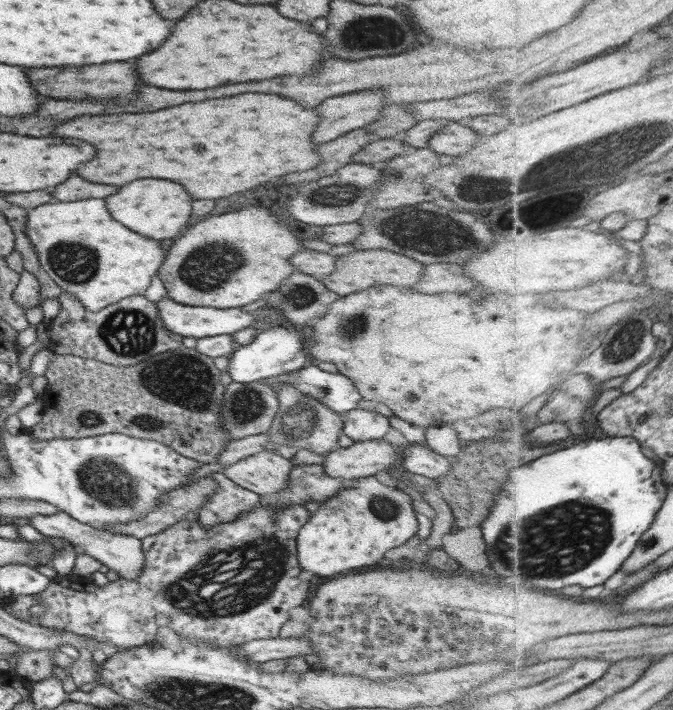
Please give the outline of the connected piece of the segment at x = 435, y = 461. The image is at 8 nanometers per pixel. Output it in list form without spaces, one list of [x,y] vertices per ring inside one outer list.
[[[413,443],[403,447],[399,465],[409,473],[434,480],[447,474],[450,469],[447,459],[445,456],[438,456],[424,444]]]

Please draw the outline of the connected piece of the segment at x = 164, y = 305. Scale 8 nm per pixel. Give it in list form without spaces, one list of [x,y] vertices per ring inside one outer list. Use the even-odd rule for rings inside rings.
[[[167,297],[155,301],[157,308],[157,316],[161,320],[161,324],[165,326],[165,330],[169,330],[171,334],[179,334],[182,338],[203,338],[220,334],[231,334],[241,328],[251,326],[256,320],[257,315],[251,312],[243,311],[238,308],[218,309],[202,306],[185,306],[173,302]]]

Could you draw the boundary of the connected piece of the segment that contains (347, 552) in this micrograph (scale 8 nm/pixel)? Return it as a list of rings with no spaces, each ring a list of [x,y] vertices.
[[[374,476],[356,480],[355,486],[339,489],[322,501],[298,531],[297,562],[305,575],[333,576],[349,572],[351,568],[369,566],[387,550],[404,544],[417,533],[417,518],[407,494],[393,486],[379,484]]]

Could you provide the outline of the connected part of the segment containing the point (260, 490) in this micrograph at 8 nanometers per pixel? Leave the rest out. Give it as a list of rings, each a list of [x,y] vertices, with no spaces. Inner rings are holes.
[[[255,451],[252,456],[241,458],[234,464],[222,469],[225,479],[231,480],[237,486],[254,492],[257,495],[271,494],[281,489],[287,488],[288,473],[293,468],[292,464],[285,458],[273,453],[272,451]]]

